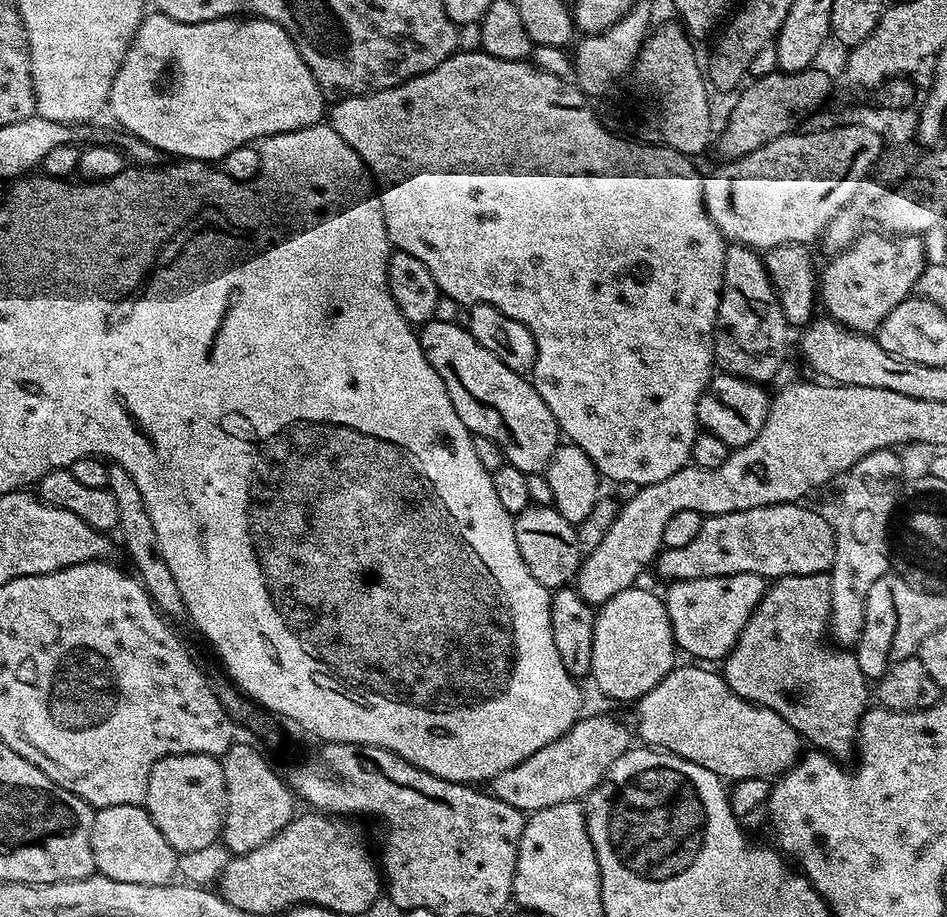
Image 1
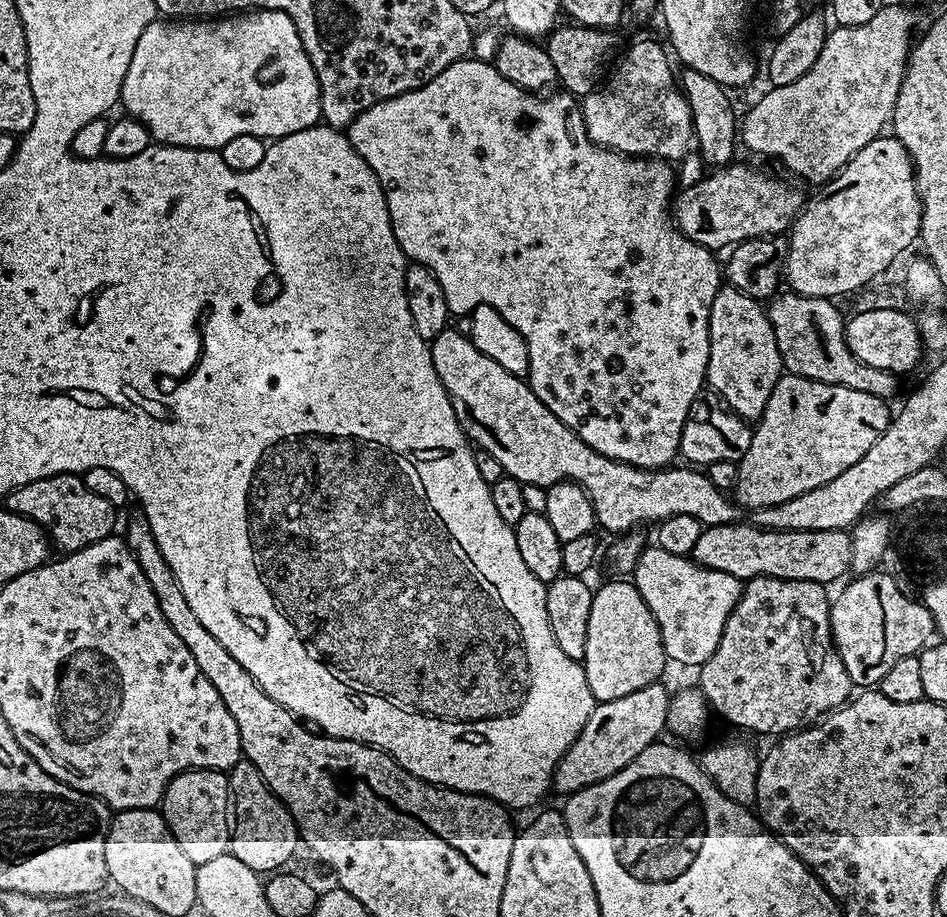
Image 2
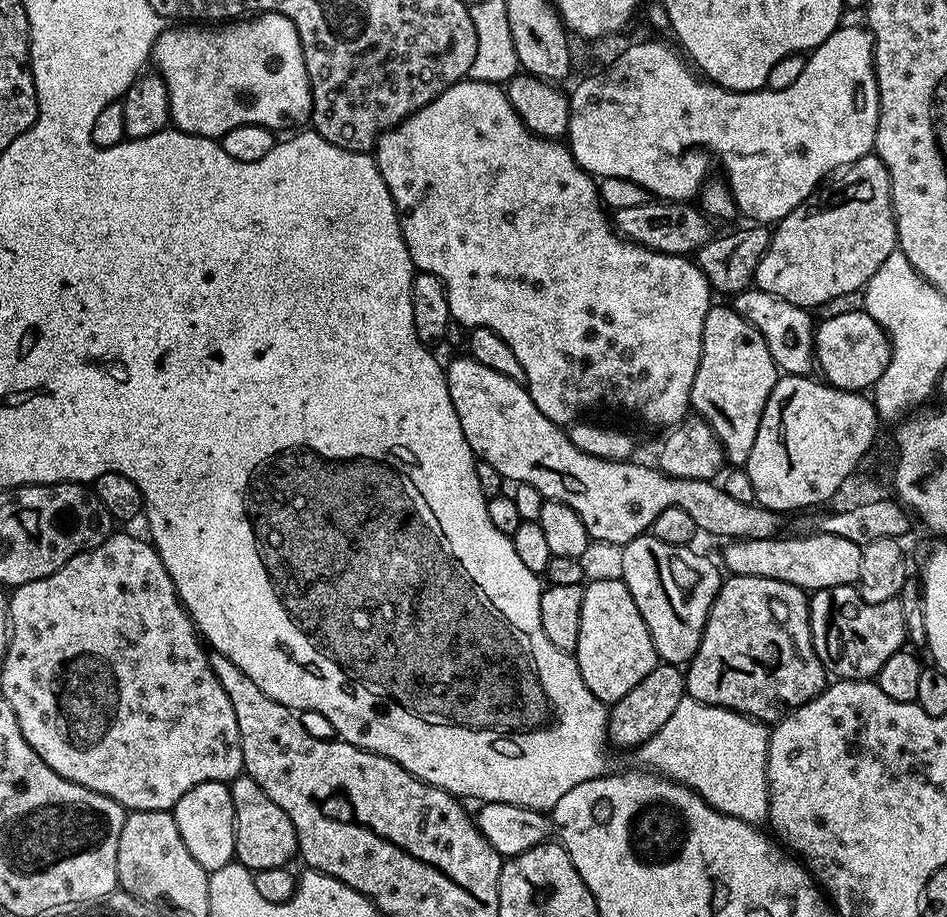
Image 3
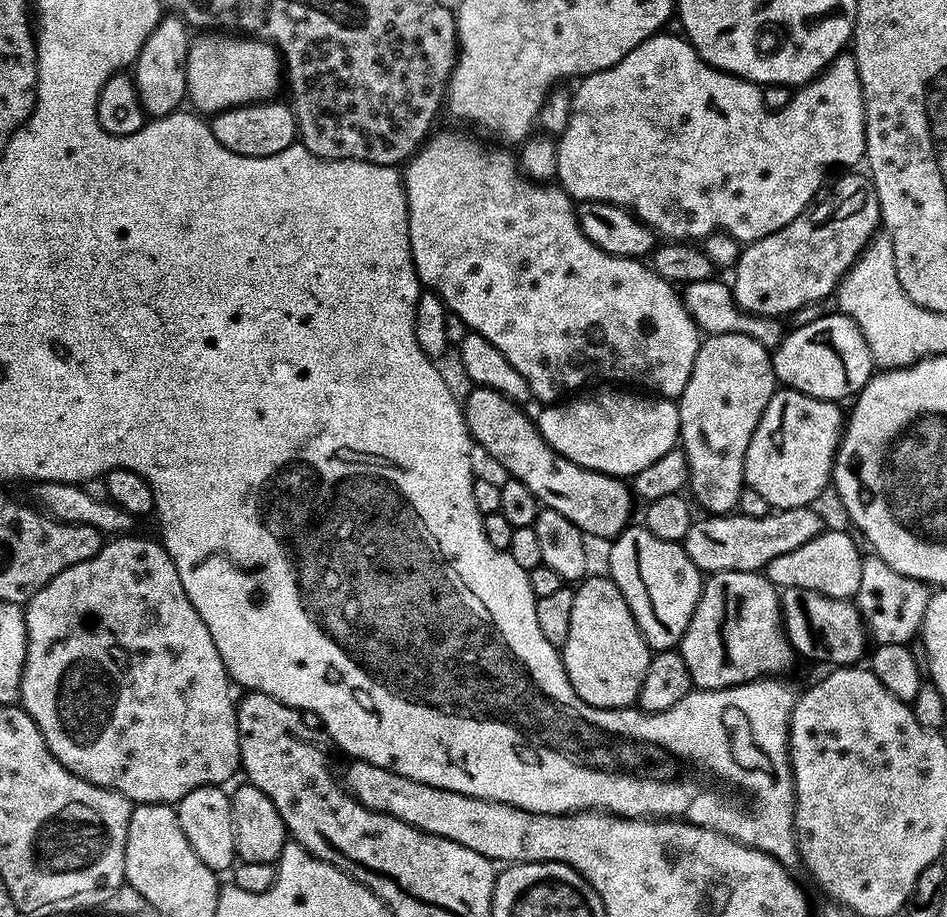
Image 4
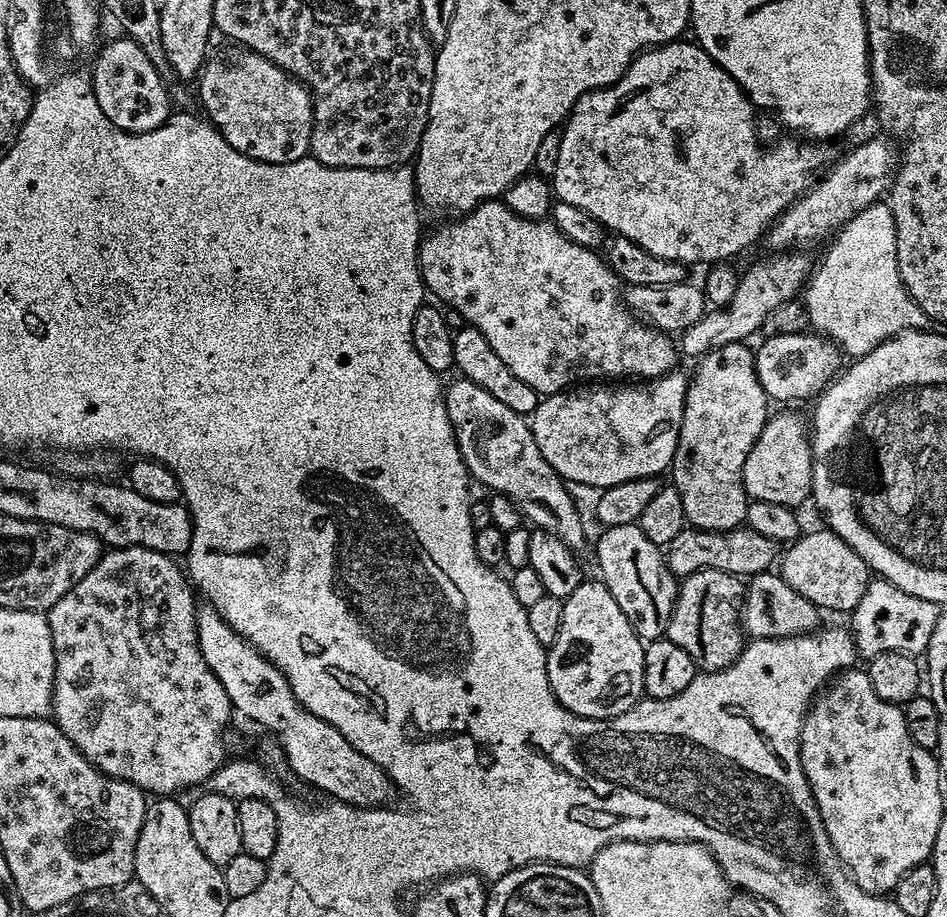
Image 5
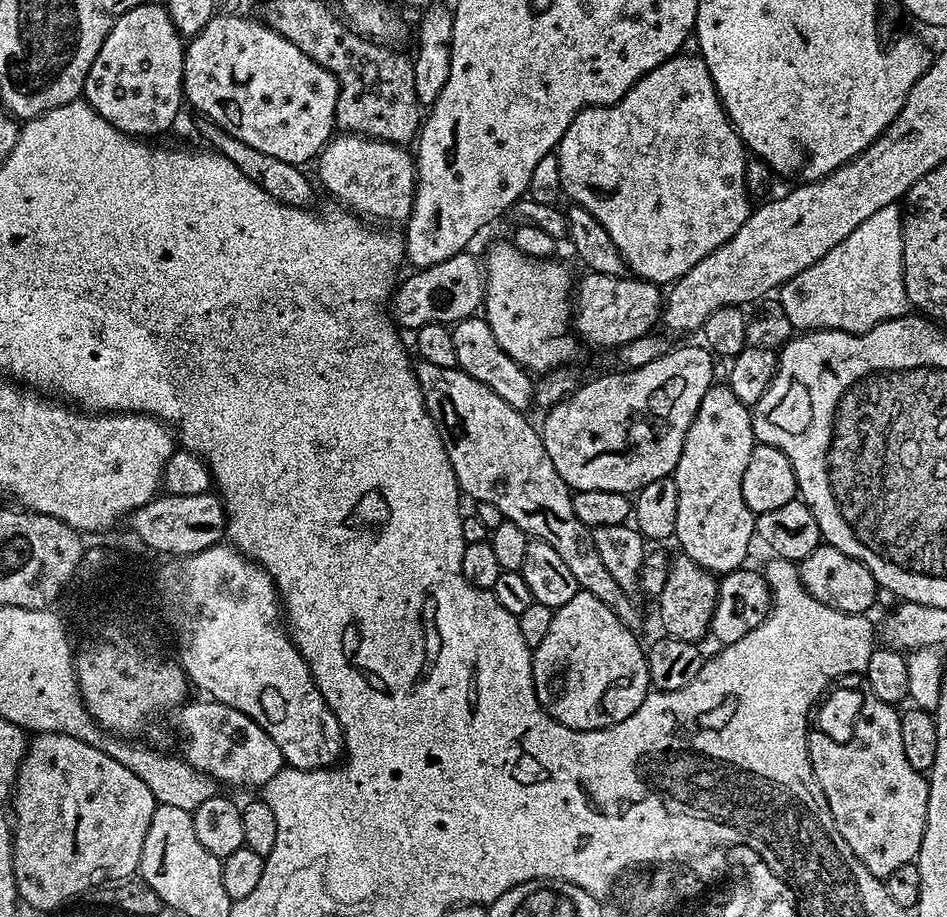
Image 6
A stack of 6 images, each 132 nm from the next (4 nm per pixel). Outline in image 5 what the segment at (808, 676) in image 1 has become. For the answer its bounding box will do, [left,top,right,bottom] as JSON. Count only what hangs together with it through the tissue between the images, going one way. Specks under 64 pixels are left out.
[666,568,746,672]

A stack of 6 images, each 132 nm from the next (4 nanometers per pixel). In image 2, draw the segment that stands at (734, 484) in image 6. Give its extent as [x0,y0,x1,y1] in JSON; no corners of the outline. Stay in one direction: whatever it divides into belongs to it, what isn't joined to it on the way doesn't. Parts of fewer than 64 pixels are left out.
[707,287,785,421]

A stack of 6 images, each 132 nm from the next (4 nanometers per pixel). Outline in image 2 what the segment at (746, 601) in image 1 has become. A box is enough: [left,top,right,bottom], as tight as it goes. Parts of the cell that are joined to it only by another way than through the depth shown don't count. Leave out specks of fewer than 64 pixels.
[630,546,742,666]

